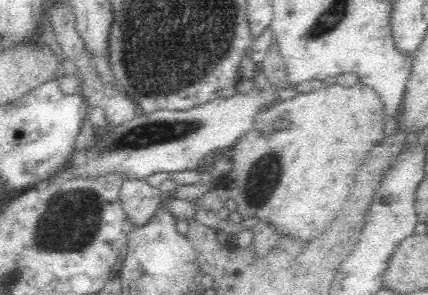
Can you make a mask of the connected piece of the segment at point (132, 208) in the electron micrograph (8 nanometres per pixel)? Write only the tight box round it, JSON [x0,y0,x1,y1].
[120,178,168,229]

